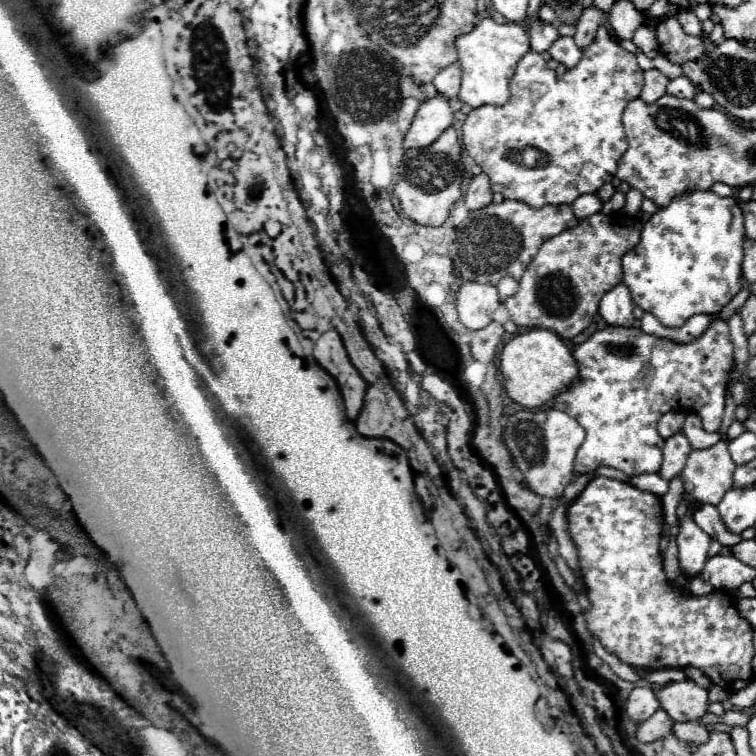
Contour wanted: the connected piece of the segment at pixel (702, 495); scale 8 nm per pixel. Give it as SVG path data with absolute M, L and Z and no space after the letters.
M727 444L705 450L691 450L681 472L685 494L701 504L719 504L725 492L733 486L733 464Z

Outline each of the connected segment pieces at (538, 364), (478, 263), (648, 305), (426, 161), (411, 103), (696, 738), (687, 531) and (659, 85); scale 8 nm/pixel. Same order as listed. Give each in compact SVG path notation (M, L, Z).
M545 328L517 334L511 342L507 342L501 350L499 366L509 398L529 410L555 400L561 392L565 392L565 388L569 388L569 384L573 384L573 380L577 380L577 362L573 360L571 350L553 330Z
M503 200L499 204L493 202L481 210L469 212L465 222L459 226L457 244L451 244L449 256L453 258L455 266L461 268L463 280L477 280L485 284L497 284L505 276L521 280L539 246L545 240L565 232L567 228L575 228L579 222L581 220L573 214L569 204L529 208L517 200Z
M687 192L673 198L673 202L655 212L641 232L641 242L625 254L622 260L623 283L627 284L633 302L645 312L653 314L663 326L675 328L685 324L695 314L715 314L733 300L741 290L741 260L743 260L743 220L735 198L721 198L707 192Z
M453 126L447 128L431 146L405 152L399 166L395 192L407 218L425 226L441 226L447 220L453 204L463 196L461 182L465 168L461 166L461 152L463 148Z
M405 98L405 100L403 100L403 104L401 104L399 112L397 112L397 116L399 116L397 126L399 126L399 130L401 130L403 134L409 130L411 122L413 122L413 116L415 116L415 112L417 112L419 106L421 106L421 100L417 100L417 98Z
M701 722L675 724L673 734L687 744L705 744L705 740L709 740L709 730Z
M689 512L681 520L681 530L677 536L677 546L679 546L679 560L681 560L681 570L687 576L697 576L707 560L711 538L693 524L693 516Z
M647 70L645 84L641 90L641 100L645 100L645 104L657 102L661 96L665 96L667 84L669 84L669 78L665 78L659 70Z

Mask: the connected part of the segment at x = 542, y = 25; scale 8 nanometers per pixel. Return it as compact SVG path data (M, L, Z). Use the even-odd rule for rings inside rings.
M535 18L531 22L529 36L531 36L531 50L545 52L559 38L559 28L557 28L557 24L549 24L549 22Z

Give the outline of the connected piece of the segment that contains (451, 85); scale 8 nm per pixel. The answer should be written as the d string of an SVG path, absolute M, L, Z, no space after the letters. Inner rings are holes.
M451 64L447 68L443 68L435 80L433 80L435 88L439 94L443 94L445 98L453 98L457 96L459 88L461 88L461 68L457 68L457 64Z

